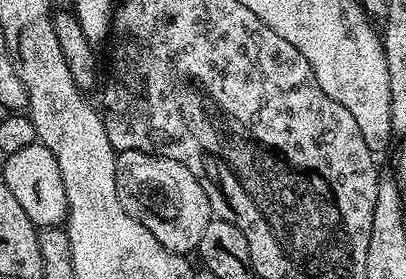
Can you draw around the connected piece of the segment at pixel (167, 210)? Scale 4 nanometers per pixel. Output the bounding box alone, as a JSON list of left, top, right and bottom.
[116,150,212,254]

